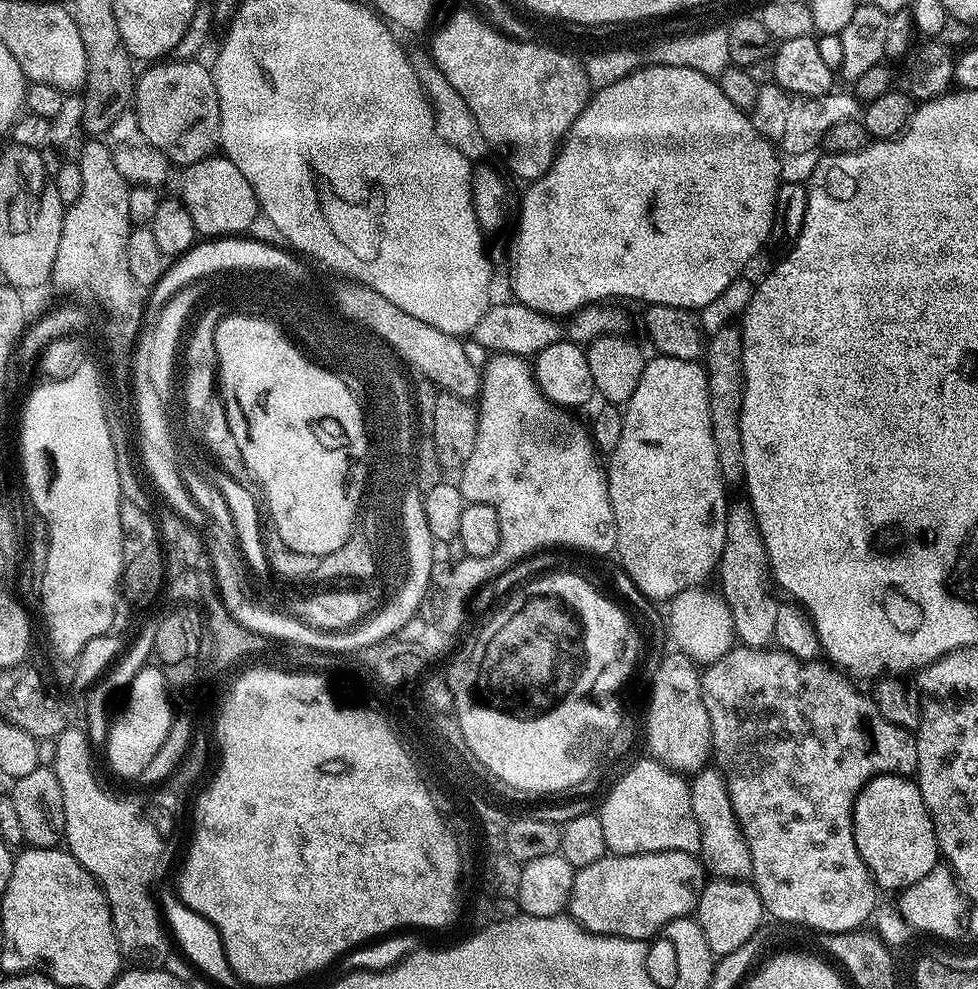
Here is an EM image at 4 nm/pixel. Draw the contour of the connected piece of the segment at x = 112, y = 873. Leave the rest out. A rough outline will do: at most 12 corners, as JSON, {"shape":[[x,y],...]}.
{"shape":[[83,727],[55,738],[63,839],[112,911],[125,961],[170,953],[165,855],[126,799],[96,781]]}

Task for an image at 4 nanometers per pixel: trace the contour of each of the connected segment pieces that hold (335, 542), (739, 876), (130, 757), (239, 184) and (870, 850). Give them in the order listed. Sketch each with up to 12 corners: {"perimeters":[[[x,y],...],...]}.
{"perimeters":[[[224,317],[219,379],[290,550],[346,542],[352,396],[268,324]],[[724,773],[691,777],[698,859],[713,877],[748,880],[750,846]],[[145,666],[107,731],[108,764],[139,778],[170,732],[165,669]],[[227,156],[187,165],[179,195],[201,237],[235,237],[261,215]],[[876,776],[852,812],[858,854],[881,889],[941,859],[920,789]]]}

